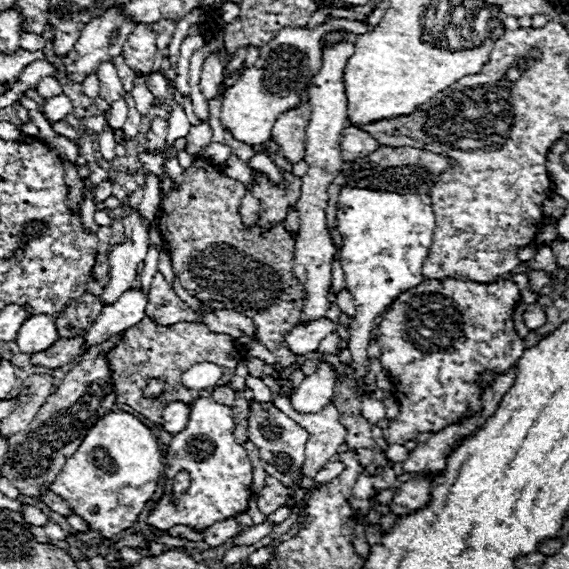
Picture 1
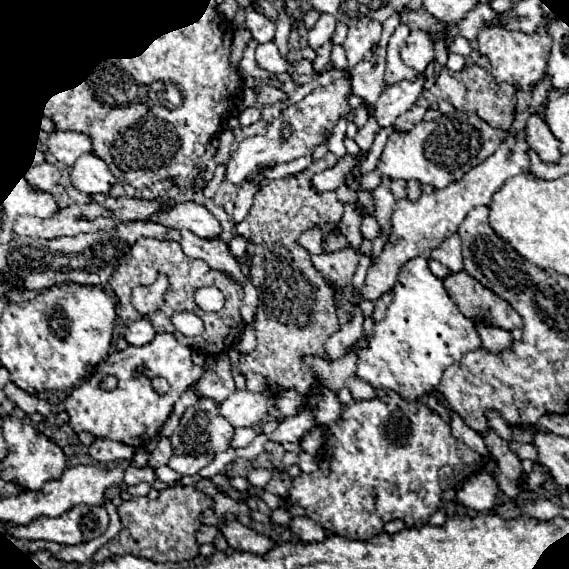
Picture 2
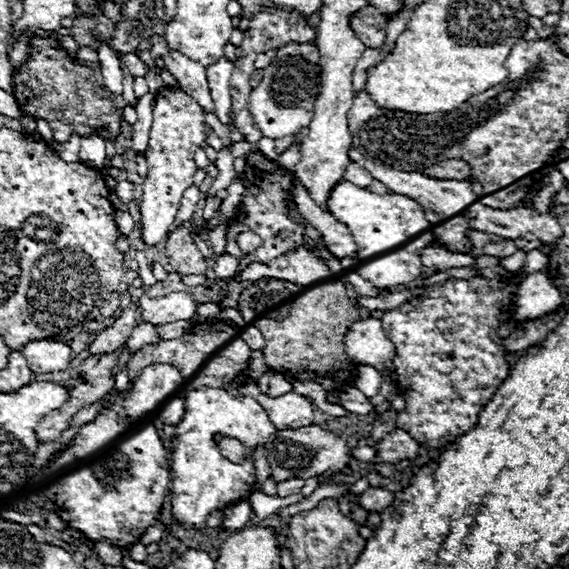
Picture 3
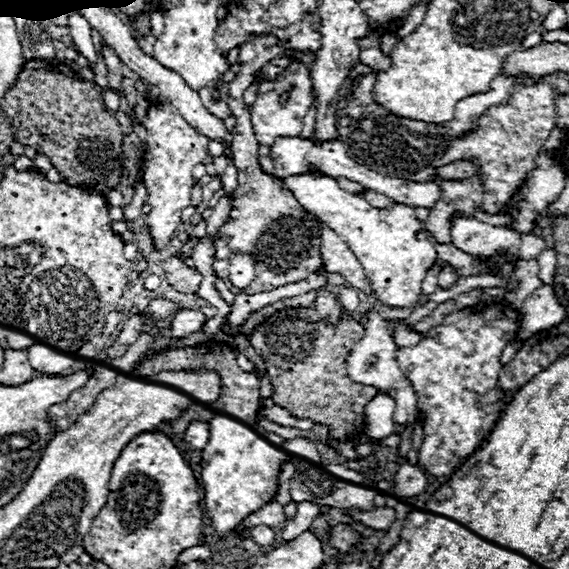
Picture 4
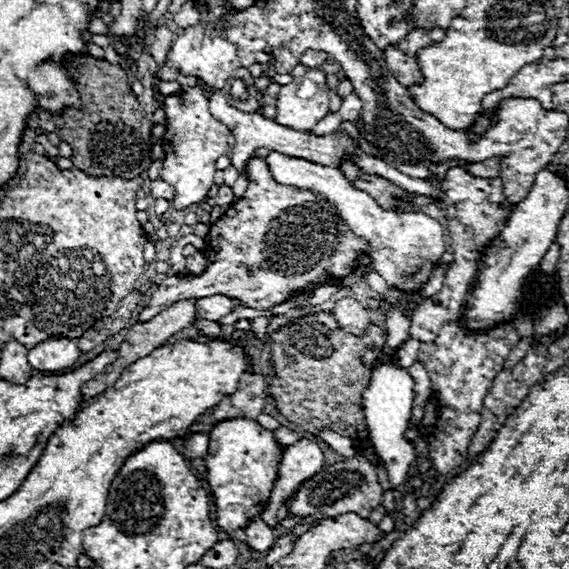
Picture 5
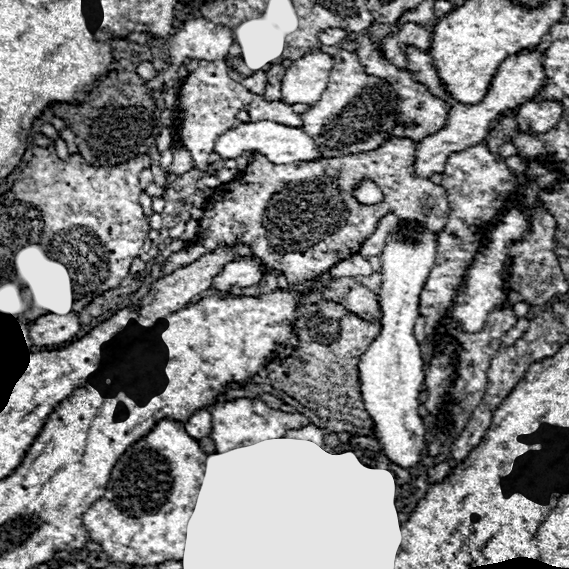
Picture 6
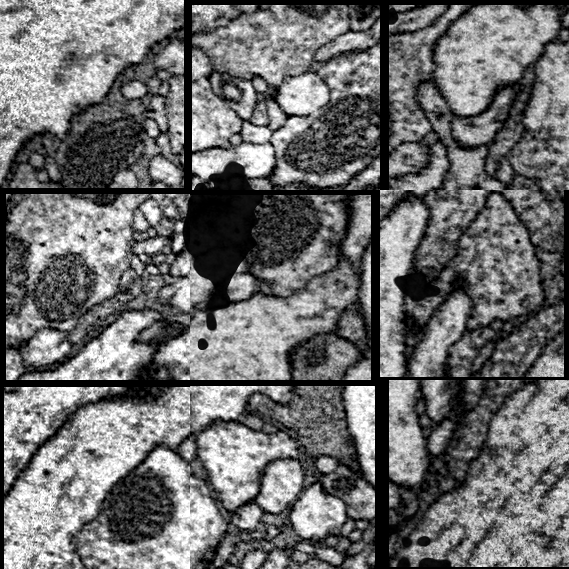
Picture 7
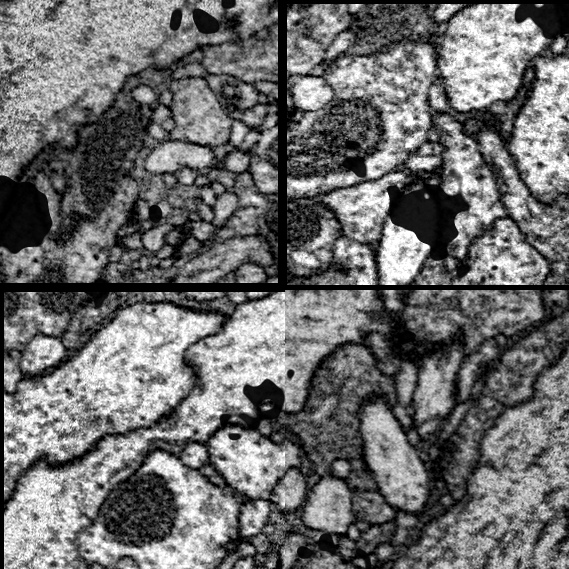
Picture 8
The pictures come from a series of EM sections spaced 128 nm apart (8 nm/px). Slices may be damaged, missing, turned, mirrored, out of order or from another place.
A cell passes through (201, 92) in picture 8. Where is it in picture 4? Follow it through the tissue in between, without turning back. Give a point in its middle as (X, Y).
(172, 149)

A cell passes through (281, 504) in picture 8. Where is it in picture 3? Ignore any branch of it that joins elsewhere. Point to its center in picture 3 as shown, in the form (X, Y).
(291, 411)

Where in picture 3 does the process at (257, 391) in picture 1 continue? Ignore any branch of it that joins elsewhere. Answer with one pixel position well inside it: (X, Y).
(280, 383)

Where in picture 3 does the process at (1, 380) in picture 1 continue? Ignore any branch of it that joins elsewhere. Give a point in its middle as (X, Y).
(18, 374)

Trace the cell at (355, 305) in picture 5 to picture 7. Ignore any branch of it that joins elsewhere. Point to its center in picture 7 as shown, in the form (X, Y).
(351, 328)

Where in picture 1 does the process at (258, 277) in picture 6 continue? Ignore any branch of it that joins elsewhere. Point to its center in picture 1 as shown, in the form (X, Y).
(116, 318)

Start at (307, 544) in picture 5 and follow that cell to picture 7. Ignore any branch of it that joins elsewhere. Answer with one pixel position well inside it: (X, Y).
(316, 515)

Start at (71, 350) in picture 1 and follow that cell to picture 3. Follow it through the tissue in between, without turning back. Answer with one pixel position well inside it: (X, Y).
(118, 334)

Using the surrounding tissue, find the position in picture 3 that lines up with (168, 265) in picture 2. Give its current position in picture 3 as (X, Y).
(162, 365)

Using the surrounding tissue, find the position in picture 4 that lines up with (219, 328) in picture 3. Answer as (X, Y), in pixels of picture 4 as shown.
(215, 345)

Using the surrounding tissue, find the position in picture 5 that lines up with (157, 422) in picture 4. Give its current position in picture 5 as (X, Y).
(156, 425)

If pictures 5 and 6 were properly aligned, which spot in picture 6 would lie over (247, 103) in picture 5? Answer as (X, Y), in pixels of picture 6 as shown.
(248, 77)

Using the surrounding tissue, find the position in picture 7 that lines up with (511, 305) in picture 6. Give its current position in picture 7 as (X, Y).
(492, 310)

